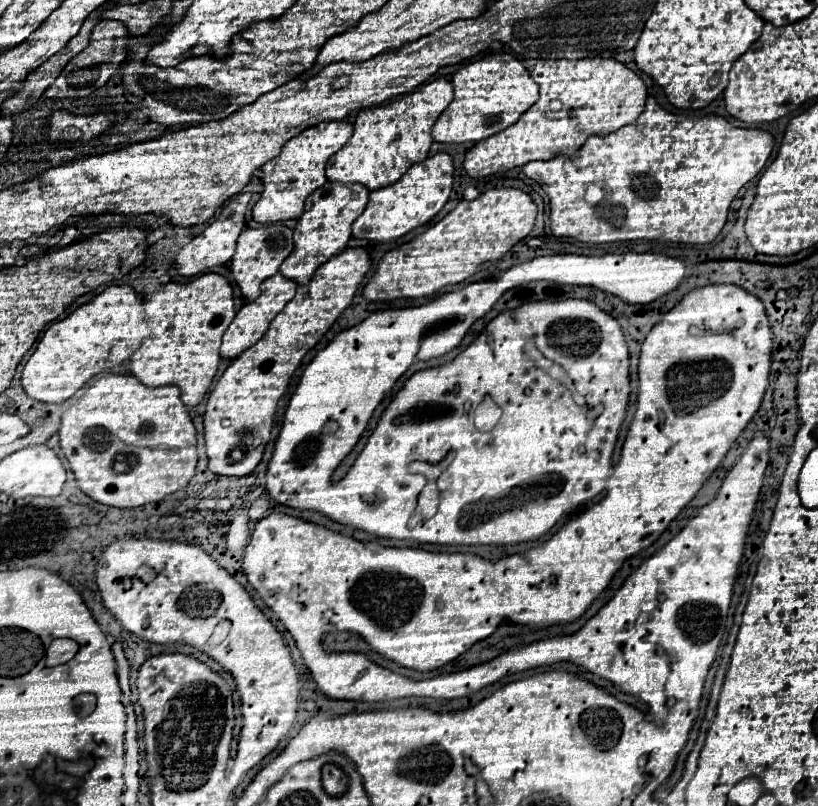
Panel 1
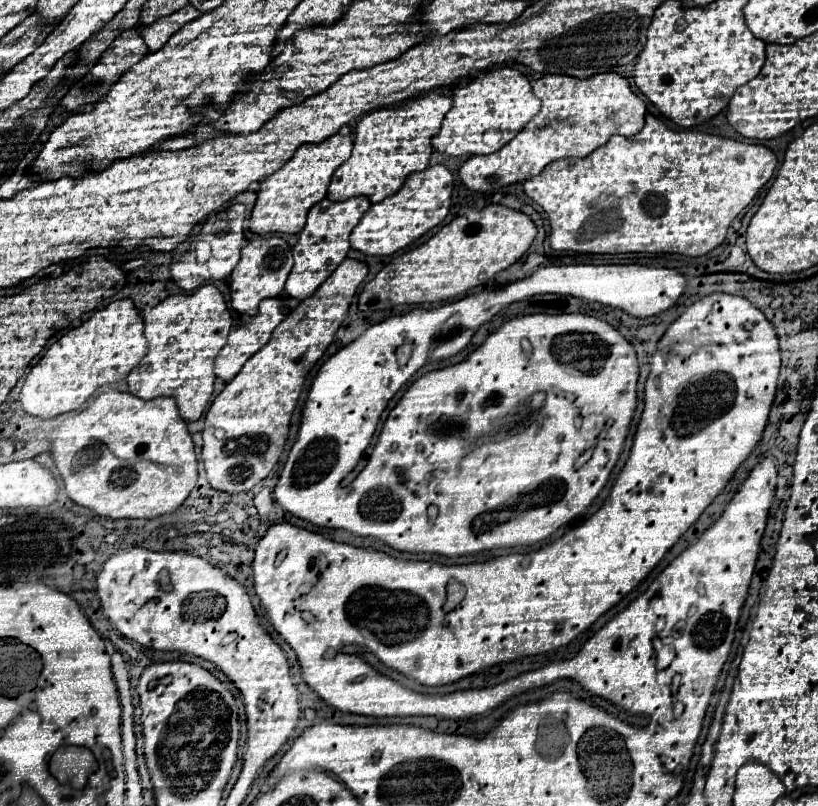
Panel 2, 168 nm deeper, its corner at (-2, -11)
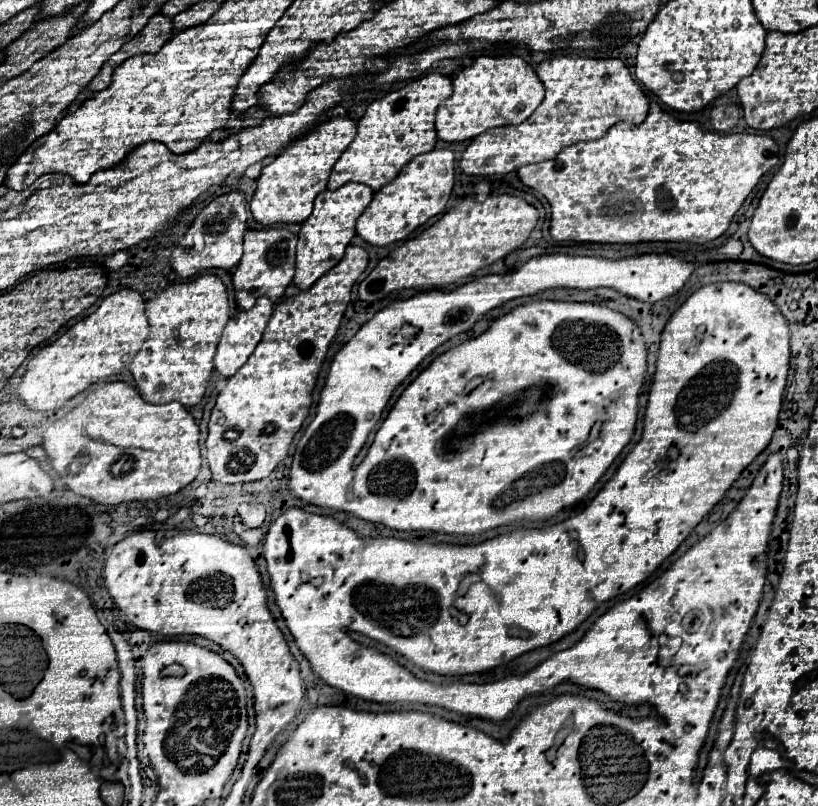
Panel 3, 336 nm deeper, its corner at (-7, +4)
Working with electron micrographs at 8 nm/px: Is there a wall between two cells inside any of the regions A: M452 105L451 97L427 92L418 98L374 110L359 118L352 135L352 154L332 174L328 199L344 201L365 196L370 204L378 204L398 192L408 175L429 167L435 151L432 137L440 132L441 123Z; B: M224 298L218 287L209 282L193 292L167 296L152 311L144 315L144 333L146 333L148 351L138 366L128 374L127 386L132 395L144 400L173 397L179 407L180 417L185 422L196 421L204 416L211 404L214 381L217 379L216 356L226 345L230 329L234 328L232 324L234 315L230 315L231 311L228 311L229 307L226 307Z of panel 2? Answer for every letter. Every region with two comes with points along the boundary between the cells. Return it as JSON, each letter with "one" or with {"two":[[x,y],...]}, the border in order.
{"A":"one","B":"one"}

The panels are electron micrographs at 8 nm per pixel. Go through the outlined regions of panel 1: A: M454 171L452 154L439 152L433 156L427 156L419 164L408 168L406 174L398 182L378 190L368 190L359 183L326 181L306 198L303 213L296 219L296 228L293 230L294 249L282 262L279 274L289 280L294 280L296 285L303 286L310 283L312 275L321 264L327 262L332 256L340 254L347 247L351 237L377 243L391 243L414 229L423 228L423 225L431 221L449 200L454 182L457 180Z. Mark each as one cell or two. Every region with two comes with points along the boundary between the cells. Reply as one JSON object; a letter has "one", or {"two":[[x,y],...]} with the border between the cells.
{"A":{"two":[[371,191],[363,210],[351,223],[352,236]]}}

